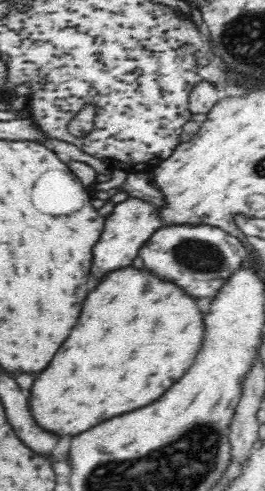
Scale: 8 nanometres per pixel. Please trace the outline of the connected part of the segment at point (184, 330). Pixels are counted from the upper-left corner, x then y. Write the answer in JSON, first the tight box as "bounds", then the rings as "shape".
{"bounds":[31,264,206,434],"shape":[[[131,264],[107,272],[99,284],[87,292],[73,336],[63,344],[63,350],[55,354],[49,368],[35,378],[31,396],[35,420],[57,434],[79,434],[109,416],[123,414],[157,400],[169,384],[177,382],[193,366],[197,350],[201,350],[204,340],[205,309],[206,302],[201,298],[189,296],[181,286],[159,278],[147,268]]]}

